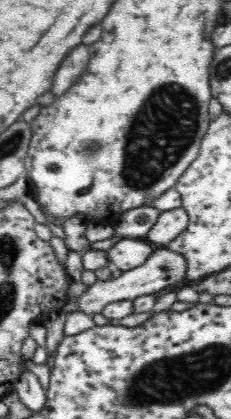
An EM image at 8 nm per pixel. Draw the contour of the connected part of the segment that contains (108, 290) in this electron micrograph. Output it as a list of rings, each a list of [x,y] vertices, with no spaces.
[[[165,247],[156,248],[142,266],[122,272],[117,279],[102,280],[97,278],[89,290],[80,297],[80,307],[82,307],[82,312],[92,316],[95,313],[100,313],[106,305],[112,304],[112,302],[133,301],[140,298],[140,296],[155,295],[160,290],[164,290],[166,286],[170,286],[170,284],[175,282],[184,283],[185,270],[186,261],[185,258],[180,256],[180,253],[172,252]]]

